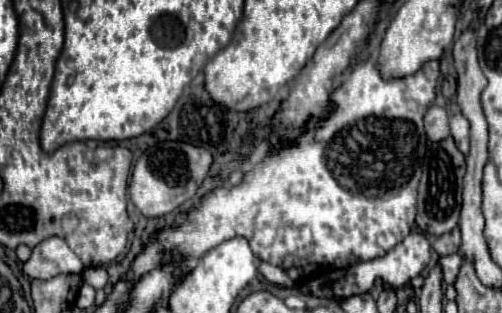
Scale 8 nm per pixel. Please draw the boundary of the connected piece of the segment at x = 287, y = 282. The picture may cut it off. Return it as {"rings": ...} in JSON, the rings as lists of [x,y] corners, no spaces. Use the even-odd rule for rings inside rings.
{"rings":[[[262,261],[258,267],[258,271],[270,283],[291,289],[296,288],[296,281],[290,279],[287,273],[279,267]]]}

